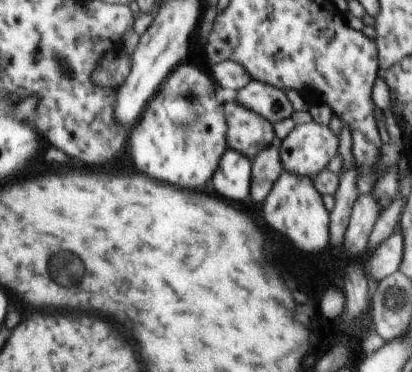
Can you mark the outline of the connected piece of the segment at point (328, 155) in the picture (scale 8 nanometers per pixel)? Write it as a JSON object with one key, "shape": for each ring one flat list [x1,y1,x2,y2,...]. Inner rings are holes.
{"shape":[[312,120,295,125,277,142,281,167,287,172,314,179,338,151,338,139,328,126]]}

